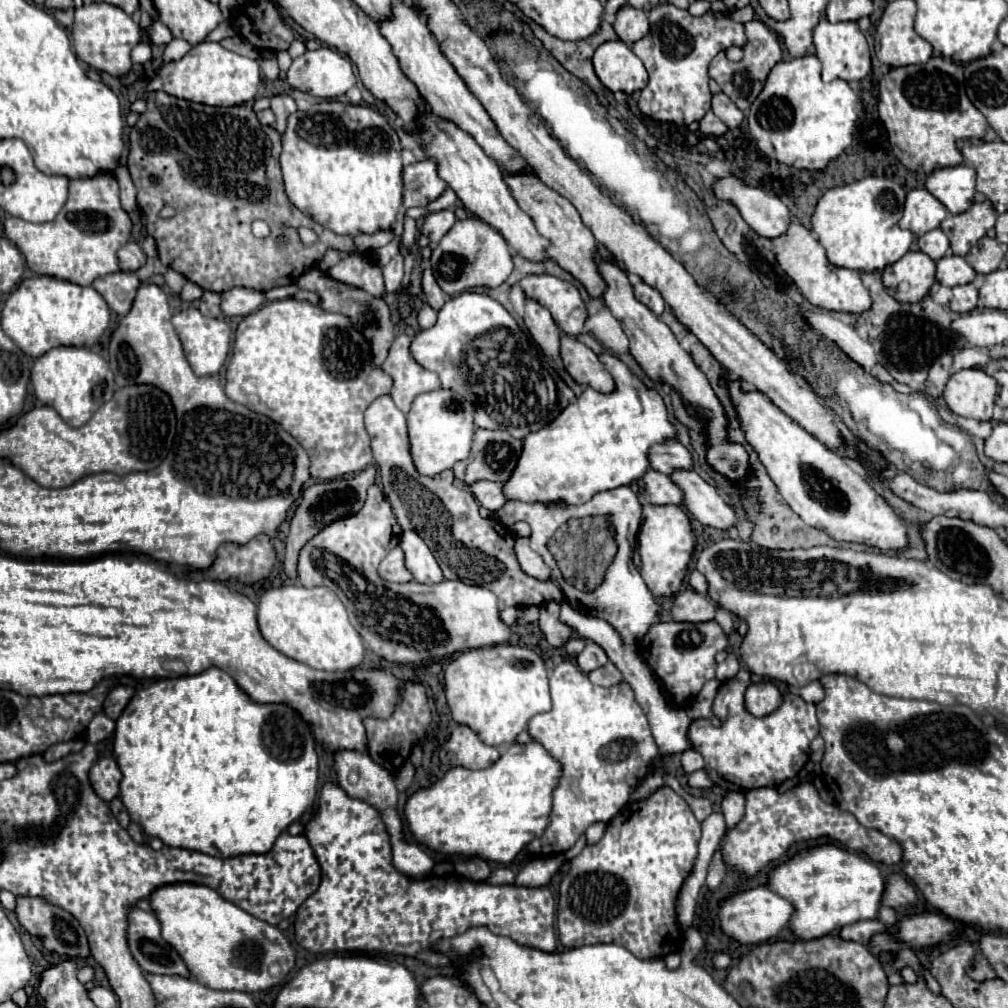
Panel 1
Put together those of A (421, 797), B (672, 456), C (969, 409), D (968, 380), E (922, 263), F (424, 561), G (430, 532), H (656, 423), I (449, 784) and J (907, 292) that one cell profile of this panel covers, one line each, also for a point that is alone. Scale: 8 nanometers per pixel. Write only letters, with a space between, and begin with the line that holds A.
A I
B
C D
E J
F
G
H

